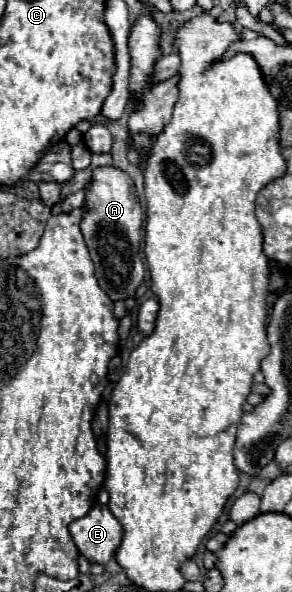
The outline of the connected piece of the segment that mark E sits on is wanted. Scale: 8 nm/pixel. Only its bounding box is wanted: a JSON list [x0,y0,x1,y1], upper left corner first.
[69,505,123,565]

